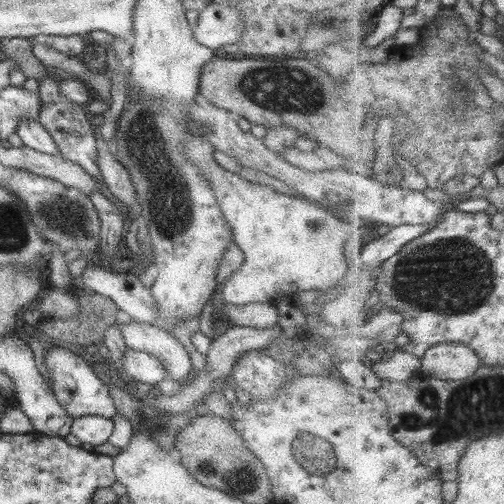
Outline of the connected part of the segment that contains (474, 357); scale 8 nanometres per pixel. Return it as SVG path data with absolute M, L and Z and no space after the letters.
M462 343L437 344L421 359L421 375L445 381L466 380L483 365L476 351Z

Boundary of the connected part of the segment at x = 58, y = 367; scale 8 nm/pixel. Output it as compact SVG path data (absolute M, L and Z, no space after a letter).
M51 348L43 358L45 372L54 399L62 406L71 418L80 416L102 416L111 418L116 413L112 398L109 396L108 388L101 382L93 372L92 366L79 356L73 354L66 348Z

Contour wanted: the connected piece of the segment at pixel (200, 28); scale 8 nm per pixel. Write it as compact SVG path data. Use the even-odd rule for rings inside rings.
M207 3L199 11L197 27L192 29L195 40L211 50L237 44L246 29L241 13L238 8L223 3Z

